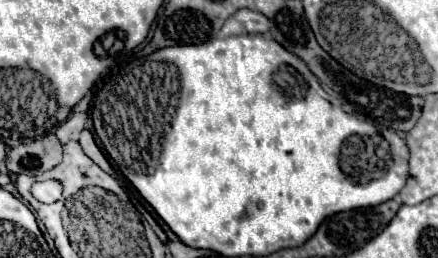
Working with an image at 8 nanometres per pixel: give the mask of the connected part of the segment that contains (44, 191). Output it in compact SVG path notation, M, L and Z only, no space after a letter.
M41 181L33 185L33 197L41 203L53 203L61 197L61 183L59 181Z

